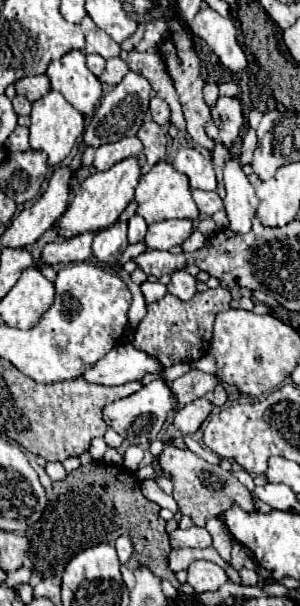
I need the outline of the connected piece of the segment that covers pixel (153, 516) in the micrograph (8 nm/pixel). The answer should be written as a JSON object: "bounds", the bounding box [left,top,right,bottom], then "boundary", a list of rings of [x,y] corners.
{"bounds":[29,461,181,589],"boundary":[[[91,461],[89,465],[81,465],[79,469],[67,473],[63,481],[53,483],[55,497],[47,503],[45,513],[35,525],[35,533],[31,537],[29,559],[33,561],[35,571],[43,573],[45,577],[51,573],[61,575],[65,563],[83,549],[97,543],[113,543],[119,535],[129,535],[135,543],[129,567],[143,565],[151,569],[157,577],[171,581],[179,589],[181,583],[175,579],[173,571],[167,565],[171,547],[169,535],[165,531],[165,521],[159,517],[161,507],[141,493],[141,485],[135,477],[133,487],[121,477],[133,475],[117,465],[101,465],[97,461]]]}

